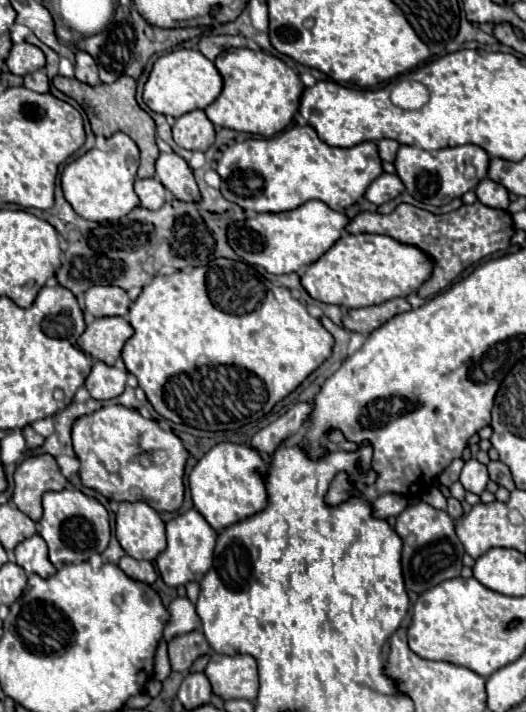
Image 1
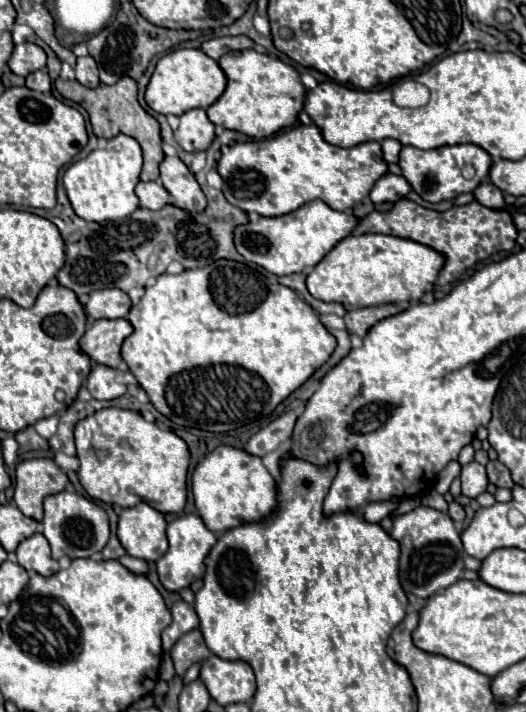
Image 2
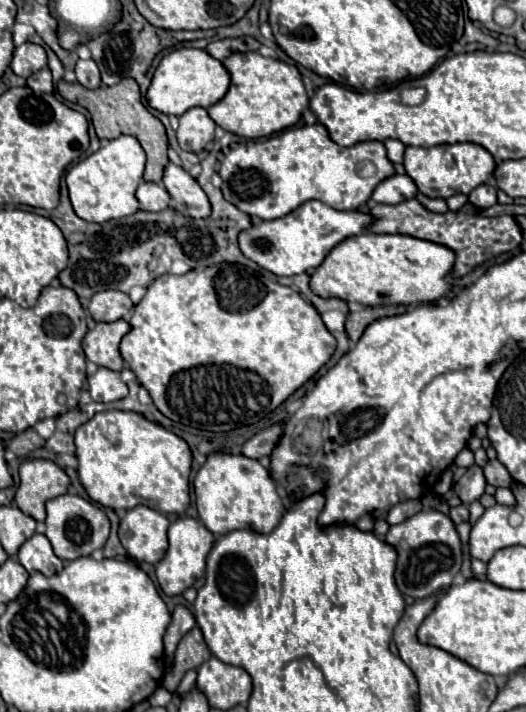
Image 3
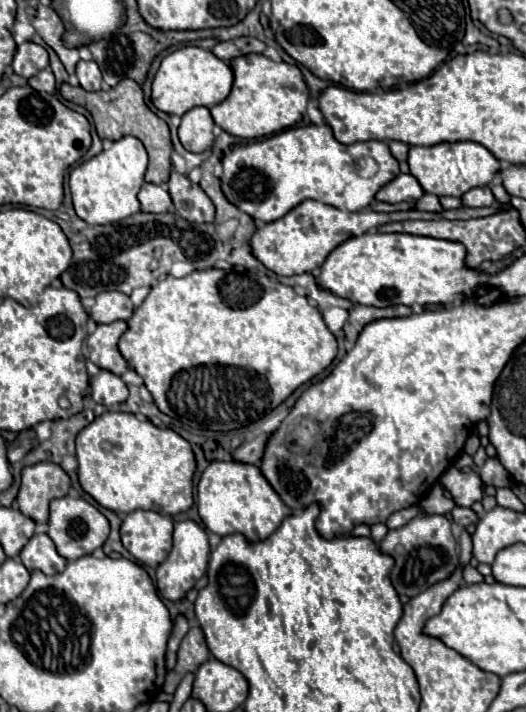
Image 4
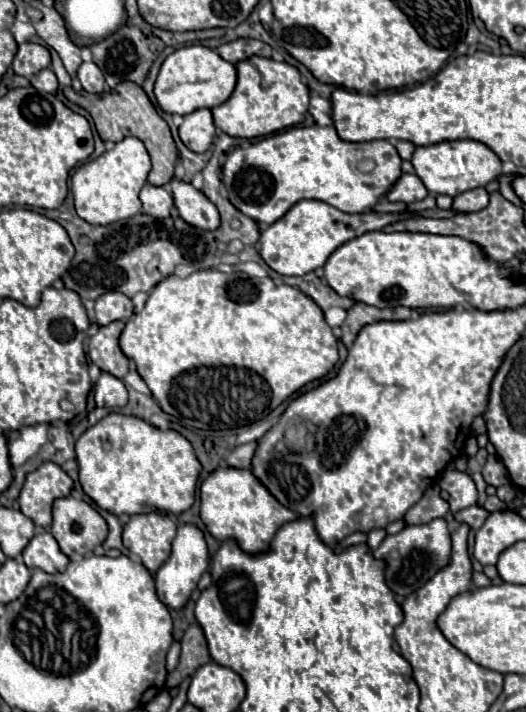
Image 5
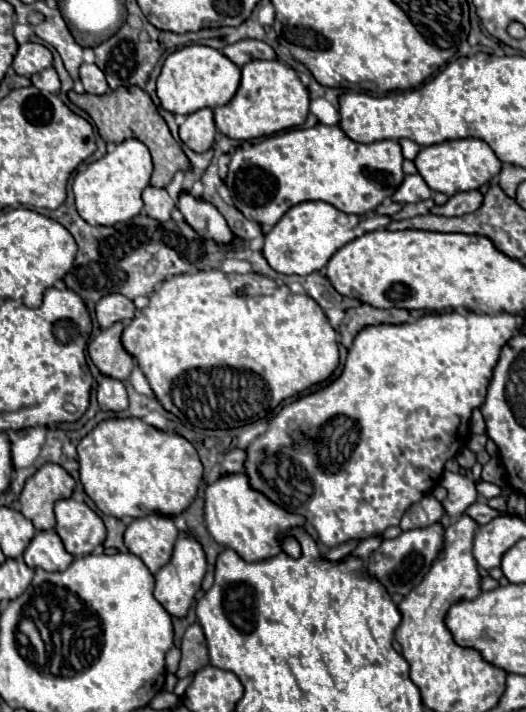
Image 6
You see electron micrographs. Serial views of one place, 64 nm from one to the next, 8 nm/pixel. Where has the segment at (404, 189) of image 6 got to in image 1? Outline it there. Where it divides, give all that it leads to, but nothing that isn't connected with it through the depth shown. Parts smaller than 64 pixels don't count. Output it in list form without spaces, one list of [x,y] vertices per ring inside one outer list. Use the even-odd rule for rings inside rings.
[[[384,172],[382,176],[378,176],[378,178],[370,184],[370,188],[368,188],[368,192],[366,192],[366,198],[368,198],[372,204],[380,206],[380,204],[384,204],[384,202],[396,198],[396,196],[402,194],[402,192],[404,192],[404,182],[402,182],[396,174],[386,174],[386,172]]]

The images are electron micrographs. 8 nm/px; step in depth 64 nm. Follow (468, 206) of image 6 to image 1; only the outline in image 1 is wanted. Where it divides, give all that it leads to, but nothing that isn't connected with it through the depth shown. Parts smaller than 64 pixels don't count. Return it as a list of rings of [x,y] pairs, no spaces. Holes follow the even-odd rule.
[[[484,178],[478,186],[476,186],[476,196],[478,200],[484,204],[484,206],[490,206],[490,208],[500,208],[500,210],[506,210],[510,200],[508,200],[508,190],[496,182],[492,182],[490,178]]]

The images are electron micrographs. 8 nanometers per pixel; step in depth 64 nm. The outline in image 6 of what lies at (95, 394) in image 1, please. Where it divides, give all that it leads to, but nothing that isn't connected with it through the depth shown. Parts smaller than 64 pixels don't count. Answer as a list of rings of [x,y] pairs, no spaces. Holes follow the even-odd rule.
[[[104,376],[98,386],[98,404],[104,412],[122,412],[128,408],[126,386],[120,380]]]

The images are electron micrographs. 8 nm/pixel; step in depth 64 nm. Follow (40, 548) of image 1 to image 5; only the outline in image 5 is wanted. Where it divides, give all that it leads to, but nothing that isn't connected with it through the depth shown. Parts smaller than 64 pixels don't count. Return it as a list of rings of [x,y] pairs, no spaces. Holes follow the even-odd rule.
[[[48,530],[42,534],[36,534],[28,542],[28,546],[22,552],[22,558],[28,568],[40,568],[48,574],[64,572],[70,562],[68,556],[64,556],[64,552],[60,552],[56,538]]]

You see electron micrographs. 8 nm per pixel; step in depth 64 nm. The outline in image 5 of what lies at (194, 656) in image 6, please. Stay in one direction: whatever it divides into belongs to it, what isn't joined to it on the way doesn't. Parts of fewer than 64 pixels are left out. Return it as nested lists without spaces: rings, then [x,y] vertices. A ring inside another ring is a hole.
[[[192,624],[182,636],[182,654],[180,664],[172,674],[168,674],[168,686],[178,686],[184,678],[192,676],[200,666],[210,662],[208,644],[204,632],[198,624]]]

